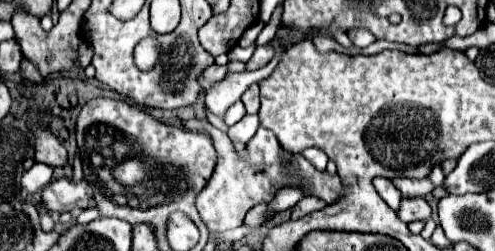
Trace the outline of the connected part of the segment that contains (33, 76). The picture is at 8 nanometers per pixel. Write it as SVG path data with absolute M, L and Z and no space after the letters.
M25 59L21 61L19 73L21 73L23 79L27 79L27 81L31 81L31 83L35 83L35 85L41 85L44 81L44 78L39 75L39 71L35 69L35 65L31 65L31 61L25 61Z

